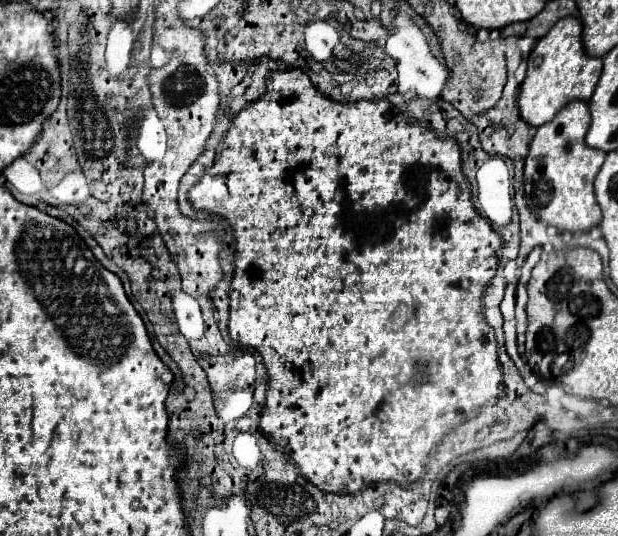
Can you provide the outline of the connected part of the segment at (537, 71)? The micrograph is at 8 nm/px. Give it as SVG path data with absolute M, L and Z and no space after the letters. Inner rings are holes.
M574 16L558 20L546 36L542 36L528 56L528 72L520 86L518 108L520 116L530 126L542 126L570 100L590 100L598 76L602 72L602 58L586 54L582 44L582 22Z

